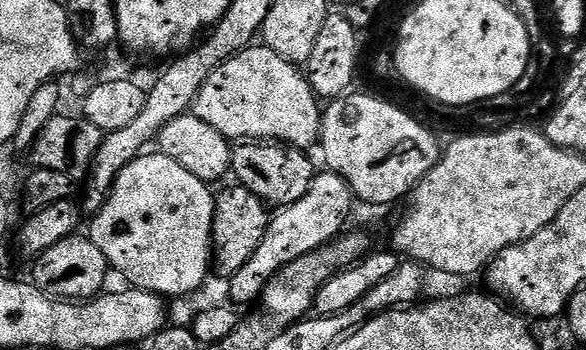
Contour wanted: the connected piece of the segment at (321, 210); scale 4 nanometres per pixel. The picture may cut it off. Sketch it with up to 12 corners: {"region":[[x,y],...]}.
{"region":[[323,171],[270,214],[265,239],[229,278],[239,305],[276,273],[334,241],[353,202]]}

